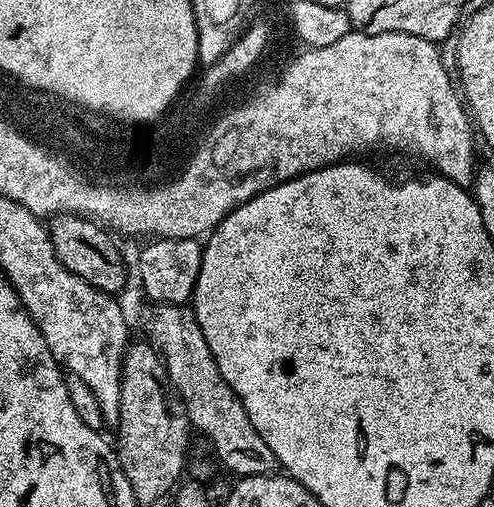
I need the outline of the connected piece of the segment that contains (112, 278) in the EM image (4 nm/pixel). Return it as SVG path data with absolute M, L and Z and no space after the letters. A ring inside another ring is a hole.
M73 214L49 217L48 231L50 241L56 250L56 258L72 274L84 278L88 286L96 286L96 290L118 294L126 284L126 260L118 249L115 237L103 225L93 219Z

